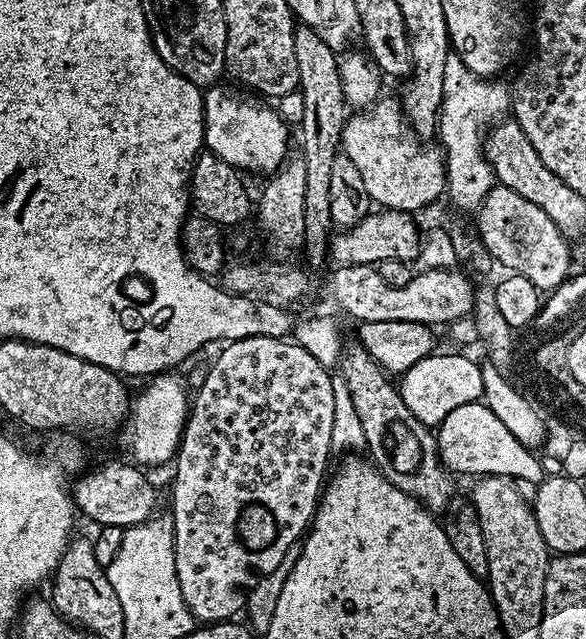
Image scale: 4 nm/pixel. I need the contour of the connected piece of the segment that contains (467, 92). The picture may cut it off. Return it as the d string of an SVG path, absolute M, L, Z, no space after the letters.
M452 56L449 58L448 63L446 64L445 70L445 83L442 84L442 92L444 93L444 99L441 102L440 115L439 115L439 123L438 123L438 142L442 147L445 155L446 155L446 194L447 197L452 197L453 202L456 204L457 208L460 212L468 212L464 210L472 210L472 212L479 211L480 205L484 203L486 200L486 196L491 192L494 179L492 176L492 166L488 163L487 159L484 158L484 140L490 129L490 127L501 117L500 114L503 110L507 111L510 106L510 90L503 86L500 83L500 80L493 80L491 78L480 78L474 72L468 70L466 64L463 60L458 57Z

